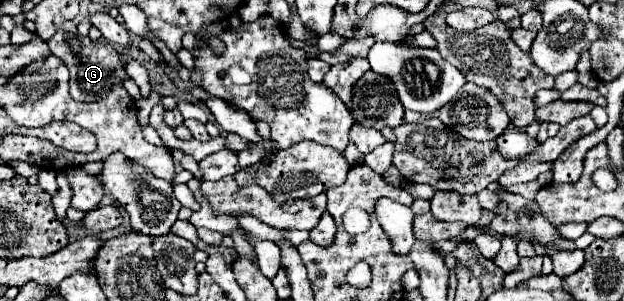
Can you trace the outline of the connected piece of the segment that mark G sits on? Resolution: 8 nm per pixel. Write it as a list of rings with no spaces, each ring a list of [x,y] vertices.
[[[64,23],[56,35],[48,41],[50,53],[54,53],[56,57],[60,57],[70,71],[70,95],[74,101],[100,101],[104,99],[114,85],[118,85],[124,77],[126,71],[122,67],[120,61],[120,53],[110,45],[106,45],[104,41],[92,41],[88,37],[80,37],[76,31],[74,23]]]

